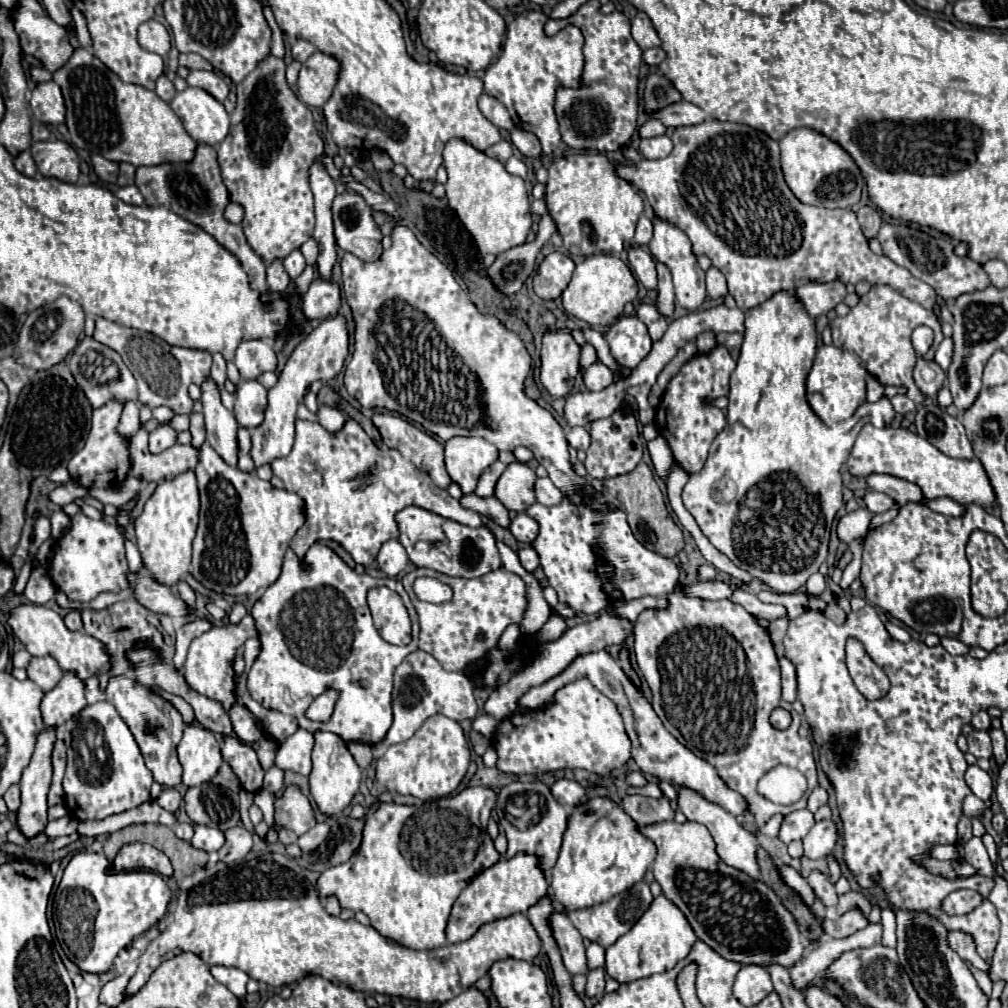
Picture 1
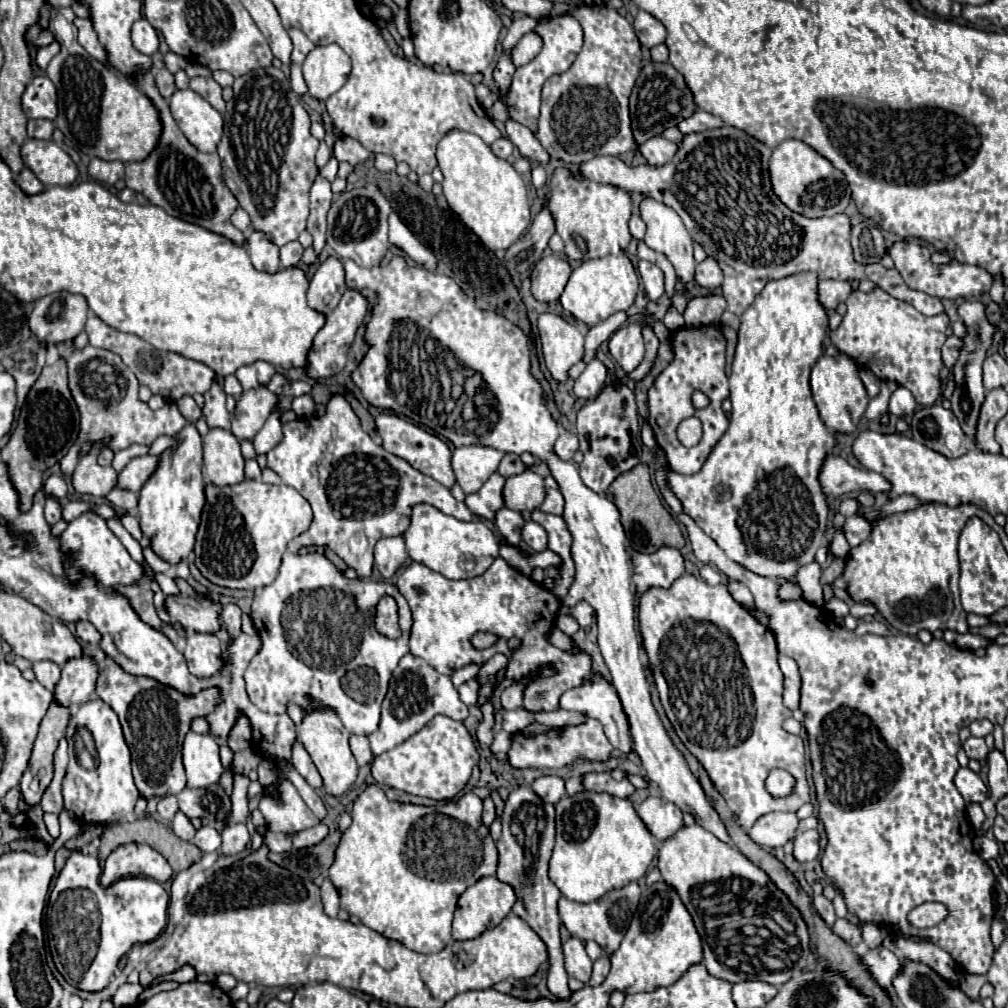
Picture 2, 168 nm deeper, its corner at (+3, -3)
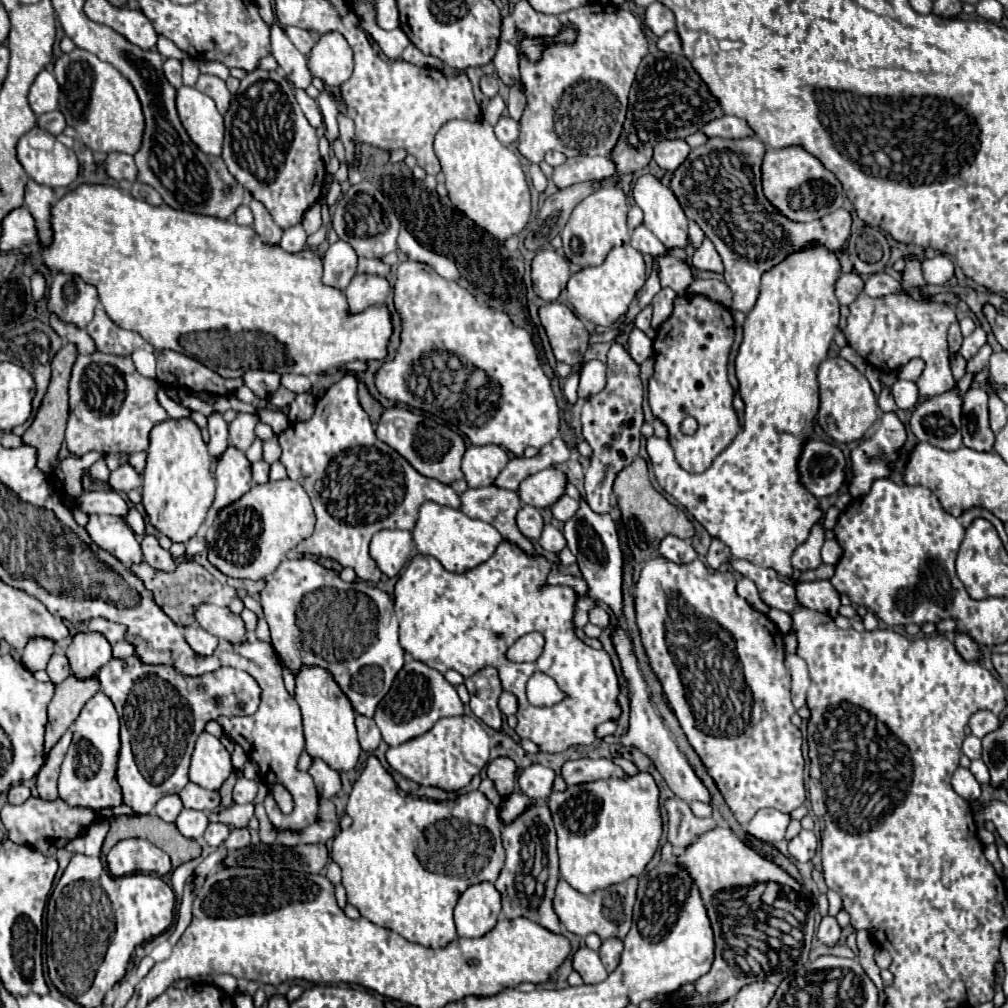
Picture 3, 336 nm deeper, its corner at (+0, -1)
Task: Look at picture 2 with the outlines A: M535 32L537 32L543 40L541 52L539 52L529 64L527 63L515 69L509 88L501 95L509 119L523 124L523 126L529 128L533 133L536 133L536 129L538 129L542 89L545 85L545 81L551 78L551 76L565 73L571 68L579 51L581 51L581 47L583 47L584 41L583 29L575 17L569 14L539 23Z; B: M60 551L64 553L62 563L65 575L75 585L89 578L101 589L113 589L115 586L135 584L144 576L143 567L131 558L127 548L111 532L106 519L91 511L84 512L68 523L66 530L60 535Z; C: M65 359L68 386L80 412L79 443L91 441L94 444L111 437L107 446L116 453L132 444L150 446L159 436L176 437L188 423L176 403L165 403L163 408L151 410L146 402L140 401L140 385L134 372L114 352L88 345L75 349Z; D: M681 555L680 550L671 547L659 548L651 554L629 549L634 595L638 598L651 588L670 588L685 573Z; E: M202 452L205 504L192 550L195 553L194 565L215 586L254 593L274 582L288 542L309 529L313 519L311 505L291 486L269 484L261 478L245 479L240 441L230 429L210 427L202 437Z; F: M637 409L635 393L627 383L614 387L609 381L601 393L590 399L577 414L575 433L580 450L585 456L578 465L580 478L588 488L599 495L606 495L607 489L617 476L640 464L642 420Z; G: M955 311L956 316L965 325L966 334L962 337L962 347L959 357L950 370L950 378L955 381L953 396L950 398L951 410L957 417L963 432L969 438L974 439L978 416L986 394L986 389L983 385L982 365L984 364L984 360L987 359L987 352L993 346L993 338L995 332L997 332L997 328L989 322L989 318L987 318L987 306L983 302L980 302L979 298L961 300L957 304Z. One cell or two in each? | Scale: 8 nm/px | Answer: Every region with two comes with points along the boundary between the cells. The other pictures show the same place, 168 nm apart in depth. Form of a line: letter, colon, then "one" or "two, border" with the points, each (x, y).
A: one
B: one
C: one
D: one
E: two, border (246, 479), (229, 485), (217, 485), (211, 481), (205, 481)
F: one
G: one

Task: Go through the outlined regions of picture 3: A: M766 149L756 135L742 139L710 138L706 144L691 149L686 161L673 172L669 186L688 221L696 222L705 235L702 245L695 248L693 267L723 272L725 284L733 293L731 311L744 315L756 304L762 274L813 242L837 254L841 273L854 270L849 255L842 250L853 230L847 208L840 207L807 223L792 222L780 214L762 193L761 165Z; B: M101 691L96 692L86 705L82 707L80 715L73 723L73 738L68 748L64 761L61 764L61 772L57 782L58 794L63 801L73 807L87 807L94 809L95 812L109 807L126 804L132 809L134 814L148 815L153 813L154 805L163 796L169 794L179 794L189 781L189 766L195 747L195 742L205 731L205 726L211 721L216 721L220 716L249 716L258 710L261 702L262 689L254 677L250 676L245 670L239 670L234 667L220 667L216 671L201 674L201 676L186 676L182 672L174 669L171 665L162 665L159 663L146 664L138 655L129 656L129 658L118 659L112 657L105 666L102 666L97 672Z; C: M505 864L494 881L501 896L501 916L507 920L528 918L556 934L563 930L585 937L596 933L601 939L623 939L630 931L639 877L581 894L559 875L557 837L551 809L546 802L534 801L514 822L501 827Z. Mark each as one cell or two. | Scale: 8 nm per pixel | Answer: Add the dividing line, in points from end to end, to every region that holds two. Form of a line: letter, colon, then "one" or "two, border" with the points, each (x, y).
A: two, border (705, 237), (713, 243), (720, 256), (723, 271)
B: two, border (101, 690), (113, 705), (119, 721), (119, 750), (115, 778), (122, 802)
C: two, border (559, 876), (554, 889), (552, 906), (562, 930)

